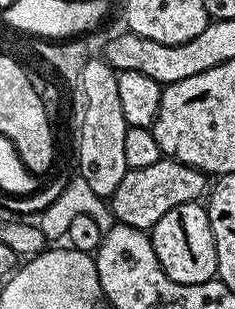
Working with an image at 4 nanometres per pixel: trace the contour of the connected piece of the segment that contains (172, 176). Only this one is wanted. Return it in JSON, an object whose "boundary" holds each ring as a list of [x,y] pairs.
{"boundary":[[[163,157],[155,161],[155,165],[147,165],[147,169],[129,169],[123,181],[119,181],[119,189],[115,189],[115,193],[111,196],[114,220],[148,232],[157,224],[159,217],[163,217],[163,213],[171,213],[171,209],[179,205],[200,200],[207,191],[205,182],[207,182],[205,172],[183,165],[177,159]]]}

